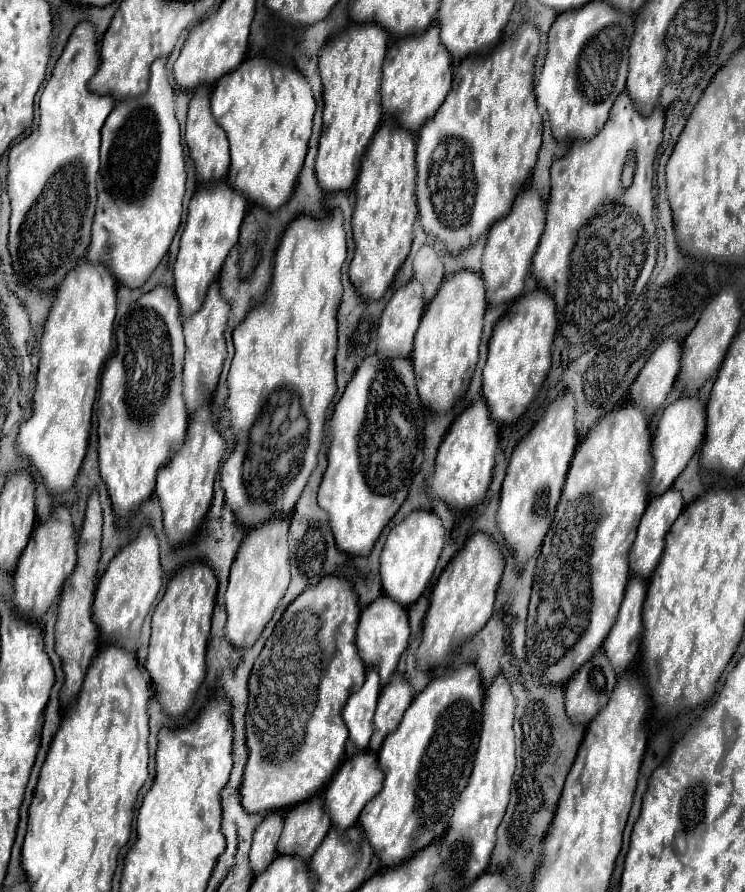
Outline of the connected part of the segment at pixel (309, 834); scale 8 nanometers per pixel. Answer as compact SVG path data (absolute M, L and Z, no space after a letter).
M315 796L309 802L303 802L301 806L295 806L287 812L277 852L309 860L317 846L323 842L329 828L329 812L325 810L323 800Z

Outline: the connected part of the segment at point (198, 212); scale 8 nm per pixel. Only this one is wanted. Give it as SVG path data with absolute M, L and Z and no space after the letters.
M225 182L207 184L195 192L189 204L187 222L181 236L181 248L173 268L175 294L181 304L183 316L191 316L201 308L209 286L219 276L223 260L227 258L229 250L235 246L239 238L239 228L245 218L245 212L247 212L247 200L243 198L243 194L237 194L237 190L229 190Z

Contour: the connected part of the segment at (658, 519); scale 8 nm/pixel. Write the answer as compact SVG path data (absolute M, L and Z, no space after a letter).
M669 488L665 494L657 496L657 498L651 498L643 518L641 518L641 524L639 524L639 530L637 530L637 538L629 550L629 568L631 568L631 574L633 576L639 576L643 580L649 580L657 562L661 560L661 554L663 554L663 548L665 548L665 536L667 532L671 530L673 522L677 520L677 516L681 514L683 510L683 496L679 490L675 488Z

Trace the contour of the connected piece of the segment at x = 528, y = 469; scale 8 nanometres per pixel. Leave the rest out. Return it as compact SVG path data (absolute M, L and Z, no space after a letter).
M567 392L555 400L535 428L517 444L511 454L501 490L497 526L505 542L513 548L519 566L525 566L541 546L553 522L553 514L567 478L567 470L577 448L579 436L575 430L575 400Z

